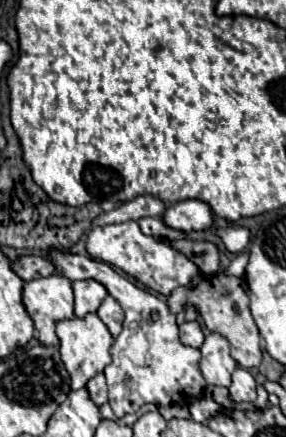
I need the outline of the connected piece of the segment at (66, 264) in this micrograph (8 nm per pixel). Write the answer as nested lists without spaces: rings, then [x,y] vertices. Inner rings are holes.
[[[49,248],[45,252],[45,258],[55,266],[57,274],[69,278],[71,282],[87,278],[101,282],[125,312],[123,330],[115,338],[111,348],[113,360],[103,370],[107,378],[109,404],[117,418],[123,418],[125,414],[135,414],[145,404],[189,404],[191,400],[205,394],[207,384],[199,372],[199,350],[179,344],[175,314],[169,312],[163,298],[157,298],[155,294],[137,288],[133,282],[115,272],[109,264],[95,258],[63,252],[57,248]],[[125,374],[131,376],[131,382],[123,382]]]

